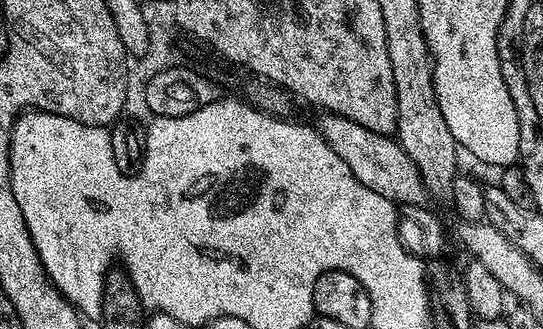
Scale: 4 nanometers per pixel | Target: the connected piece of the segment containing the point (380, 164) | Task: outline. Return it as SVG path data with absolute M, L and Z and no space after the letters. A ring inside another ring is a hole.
M324 113L319 117L321 119L315 120L314 123L316 130L324 138L326 145L334 149L334 153L338 153L342 161L346 161L350 173L354 173L354 177L358 177L358 181L366 185L366 189L374 189L374 193L382 193L382 197L397 205L424 207L429 202L428 190L414 161L406 157L406 153L393 136L374 133L358 125L358 121L350 121L341 115Z

